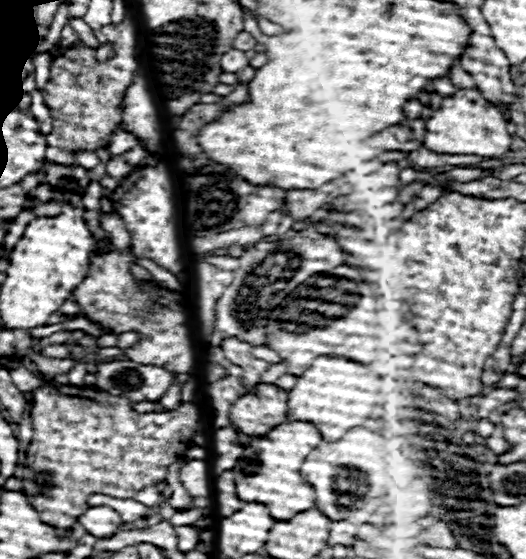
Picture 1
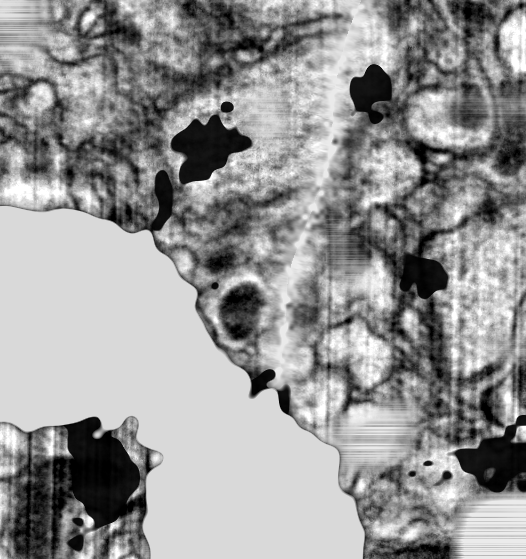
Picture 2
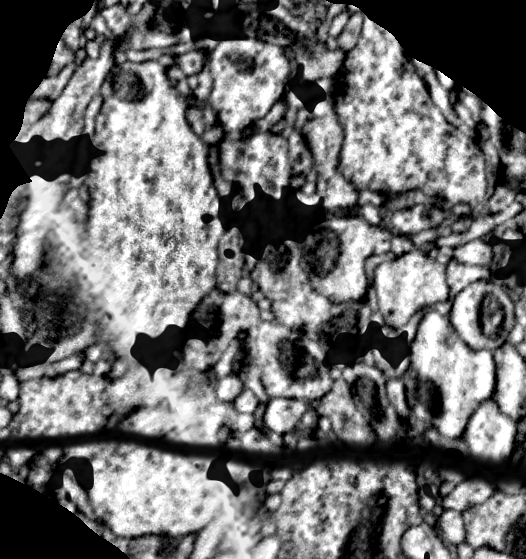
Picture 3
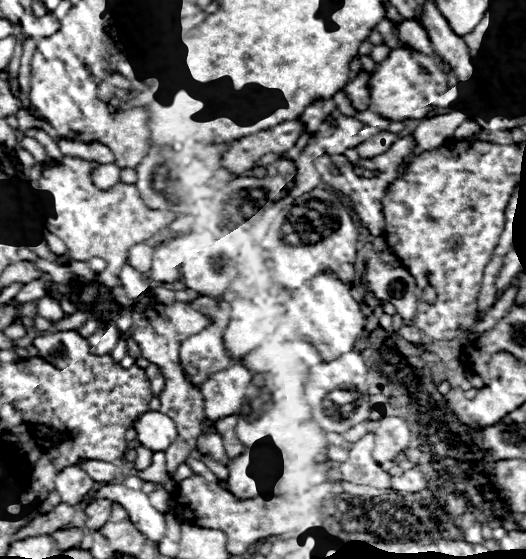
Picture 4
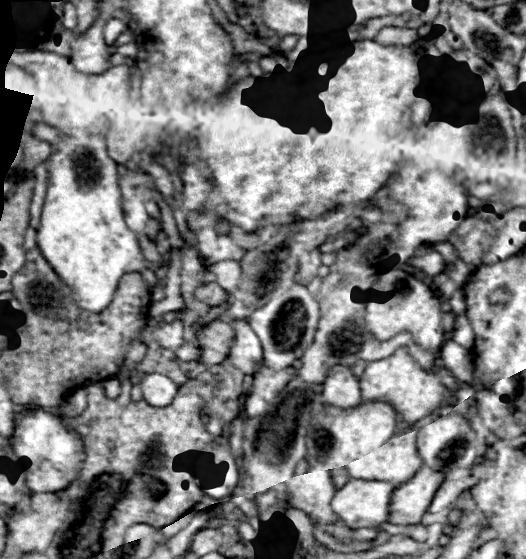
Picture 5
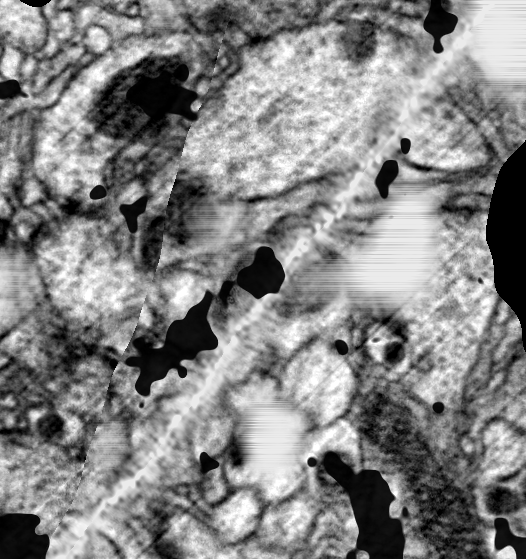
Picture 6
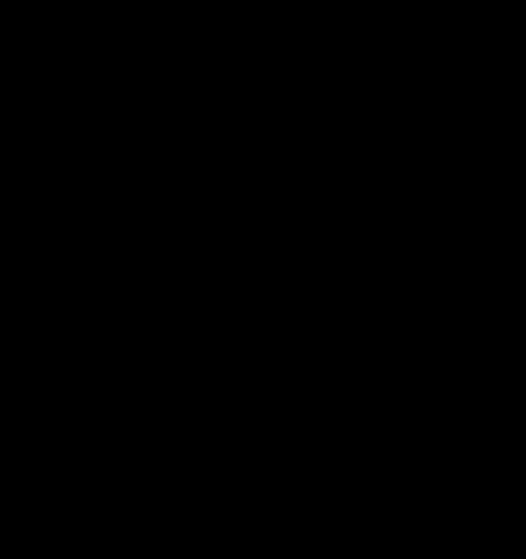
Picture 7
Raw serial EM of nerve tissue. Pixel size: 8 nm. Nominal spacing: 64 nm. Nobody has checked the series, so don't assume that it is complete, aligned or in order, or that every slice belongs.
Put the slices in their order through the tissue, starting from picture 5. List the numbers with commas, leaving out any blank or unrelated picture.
5, 2, 3, 4, 6, 1

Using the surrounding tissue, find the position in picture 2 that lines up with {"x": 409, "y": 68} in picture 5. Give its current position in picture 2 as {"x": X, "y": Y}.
{"x": 387, "y": 37}

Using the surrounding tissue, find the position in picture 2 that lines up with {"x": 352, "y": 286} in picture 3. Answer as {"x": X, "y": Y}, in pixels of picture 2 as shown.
{"x": 330, "y": 305}

